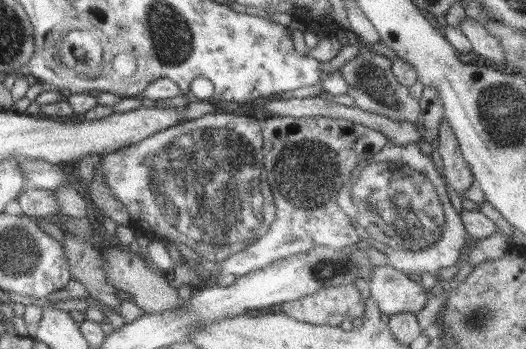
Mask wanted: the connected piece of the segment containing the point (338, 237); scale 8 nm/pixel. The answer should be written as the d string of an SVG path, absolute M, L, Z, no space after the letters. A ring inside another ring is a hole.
M268 116L262 120L262 161L268 192L274 200L274 221L258 241L215 263L222 275L241 276L262 269L272 261L306 253L312 247L342 249L359 241L355 230L356 207L348 192L353 175L359 175L364 160L384 147L386 136L365 125L331 117Z

